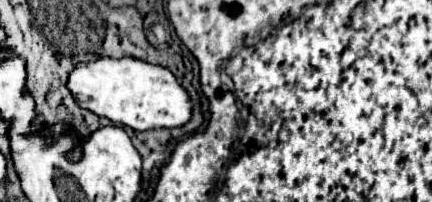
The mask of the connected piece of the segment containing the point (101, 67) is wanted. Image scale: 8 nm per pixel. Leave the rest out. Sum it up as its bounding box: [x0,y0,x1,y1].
[67,57,193,131]

